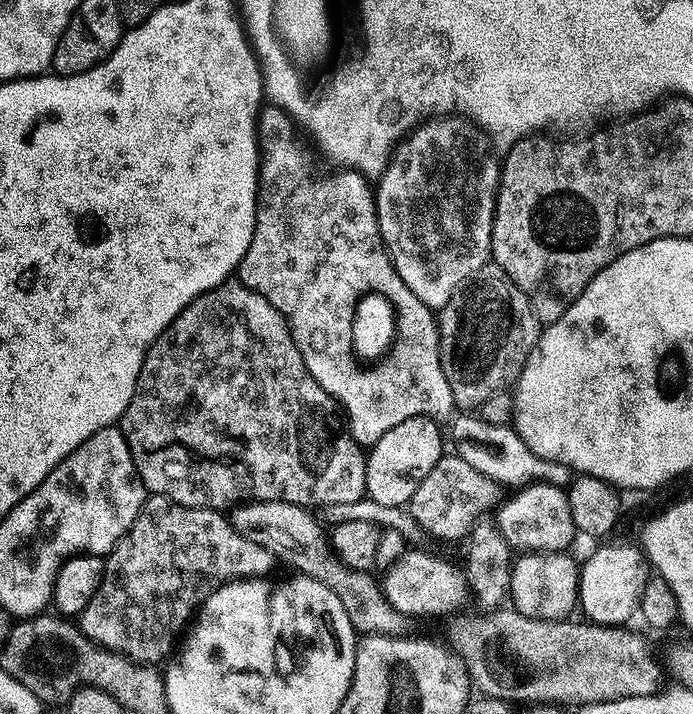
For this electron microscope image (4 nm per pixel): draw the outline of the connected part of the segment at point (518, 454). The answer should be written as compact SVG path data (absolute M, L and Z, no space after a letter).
M472 414L457 415L452 421L452 436L456 440L455 453L474 470L485 474L497 484L518 490L528 484L543 482L565 489L573 479L574 473L568 466L538 458L511 425L490 424Z

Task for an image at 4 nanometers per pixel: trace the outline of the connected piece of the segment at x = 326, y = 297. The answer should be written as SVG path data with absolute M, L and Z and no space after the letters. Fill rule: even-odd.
M261 107L256 121L261 154L258 185L260 205L256 209L252 241L238 269L239 283L262 294L262 298L266 298L266 302L270 302L270 306L274 306L274 310L284 316L288 332L292 335L298 354L302 356L306 370L324 391L325 397L332 399L333 396L340 403L341 410L348 415L348 432L352 435L353 445L364 450L371 448L378 438L382 438L382 434L386 434L386 430L394 430L394 426L398 426L398 422L406 422L406 418L425 416L437 422L447 421L453 415L454 405L446 374L436 372L436 364L424 364L424 368L420 368L416 360L408 360L408 352L404 352L404 356L396 356L396 352L400 352L400 340L420 340L420 332L412 332L412 328L420 328L420 324L424 324L424 340L440 340L440 336L432 336L432 332L428 332L428 328L432 328L432 324L428 324L428 315L433 309L424 307L418 298L414 298L414 294L410 294L406 282L402 282L402 278L398 278L393 270L392 261L380 241L373 185L351 168L341 167L332 170L336 172L323 172L316 165L317 153L311 147L308 149L296 137L296 132L297 125L283 108ZM378 288L396 288L396 296L388 296L388 292L380 296L393 310L394 316L398 312L402 312L402 316L398 319L398 330L385 352L387 363L378 367L375 373L360 372L357 367L360 362L352 348L352 318L357 301L365 293L374 293Z

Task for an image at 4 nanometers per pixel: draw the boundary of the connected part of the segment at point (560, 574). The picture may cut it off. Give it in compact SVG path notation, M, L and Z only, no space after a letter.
M571 551L562 552L526 552L517 555L512 562L510 578L511 607L526 618L535 620L562 620L571 617L578 604L580 595L581 565L576 564Z

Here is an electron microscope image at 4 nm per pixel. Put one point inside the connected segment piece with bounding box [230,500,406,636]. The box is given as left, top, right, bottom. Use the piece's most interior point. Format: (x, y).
(287, 531)

